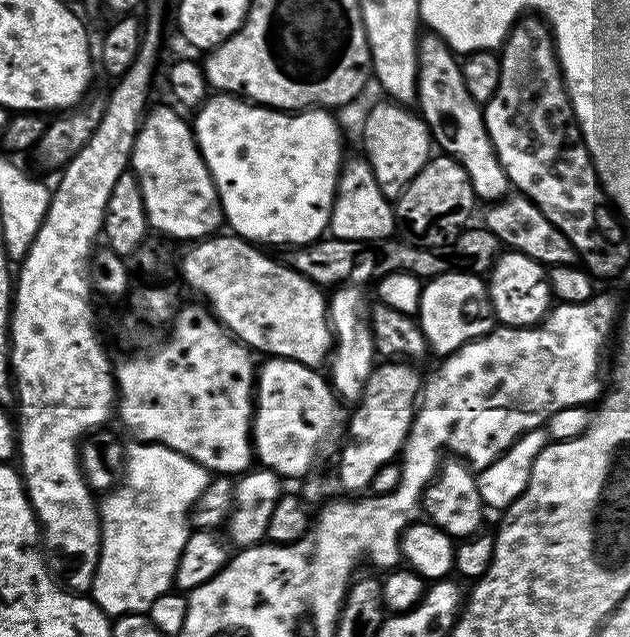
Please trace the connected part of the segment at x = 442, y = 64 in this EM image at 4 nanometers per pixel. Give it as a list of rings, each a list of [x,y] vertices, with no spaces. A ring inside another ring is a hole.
[[[429,36],[418,47],[418,99],[429,105],[429,118],[435,138],[441,141],[446,155],[460,162],[471,180],[471,188],[478,199],[486,198],[489,204],[506,197],[505,190],[510,189],[509,178],[501,167],[497,153],[493,151],[491,140],[485,131],[483,110],[477,102],[472,101],[464,82],[460,63],[454,53],[435,36]]]

